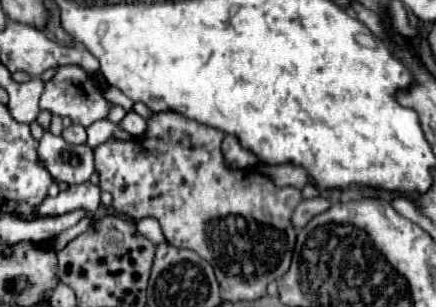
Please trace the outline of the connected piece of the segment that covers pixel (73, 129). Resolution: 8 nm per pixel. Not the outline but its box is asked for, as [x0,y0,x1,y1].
[62,125,86,145]

